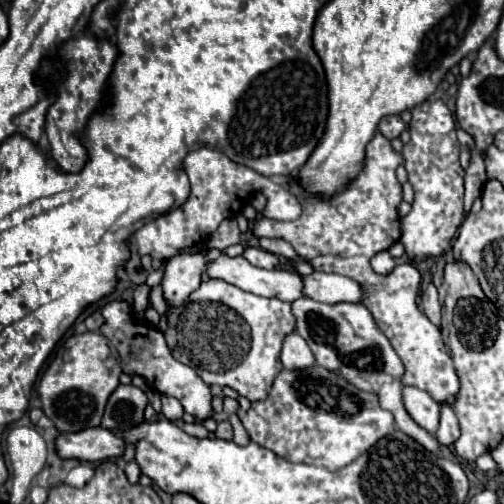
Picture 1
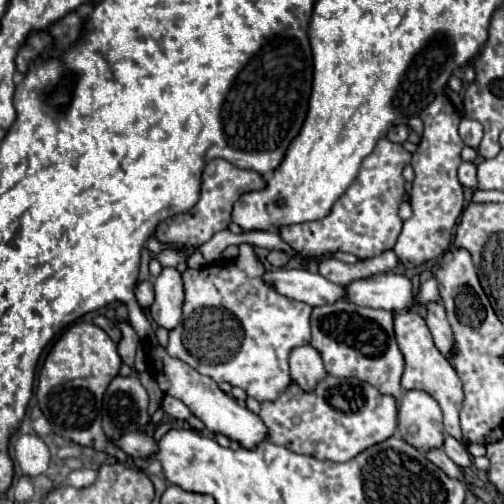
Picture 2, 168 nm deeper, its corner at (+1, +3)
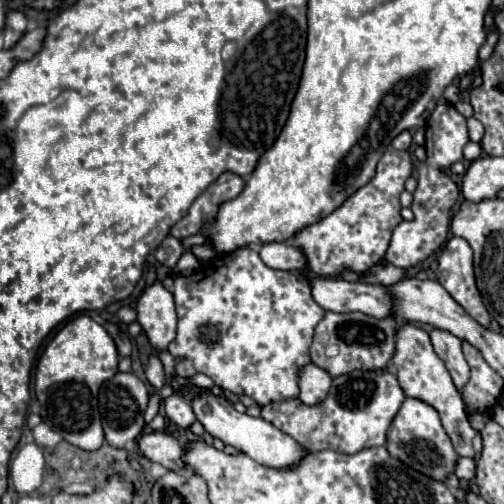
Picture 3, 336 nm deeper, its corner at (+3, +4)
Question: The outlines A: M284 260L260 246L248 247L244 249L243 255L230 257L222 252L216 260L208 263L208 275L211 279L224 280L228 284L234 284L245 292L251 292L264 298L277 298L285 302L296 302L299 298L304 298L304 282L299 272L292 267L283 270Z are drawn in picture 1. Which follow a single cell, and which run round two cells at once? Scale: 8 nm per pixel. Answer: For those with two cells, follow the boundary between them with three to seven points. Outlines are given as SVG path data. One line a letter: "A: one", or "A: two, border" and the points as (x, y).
A: two, border (241, 255), (253, 265), (265, 269), (282, 266)

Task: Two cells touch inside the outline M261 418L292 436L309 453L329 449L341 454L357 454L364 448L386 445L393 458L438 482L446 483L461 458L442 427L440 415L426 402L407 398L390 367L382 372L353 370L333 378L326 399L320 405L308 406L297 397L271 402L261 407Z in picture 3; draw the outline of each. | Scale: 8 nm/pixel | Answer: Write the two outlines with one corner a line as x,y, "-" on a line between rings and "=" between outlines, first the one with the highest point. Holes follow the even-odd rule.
386,367
382,372
353,370
352,373
332,379
332,385
326,399
320,405
308,406
297,397
283,402
271,402
271,404
261,407
261,418
285,434
292,436
309,453
329,449
341,452
341,454
357,454
364,448
379,447
386,444
387,430
389,430
392,419
396,417
396,413
402,407
404,399
406,399
404,389
400,387
392,368
=
417,398
404,399
402,407
387,430
385,445
393,458
438,482
446,483
446,479
455,473
455,466
461,458
442,427
440,415
432,406

